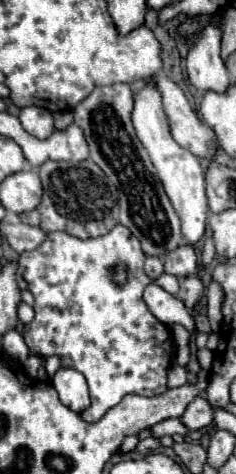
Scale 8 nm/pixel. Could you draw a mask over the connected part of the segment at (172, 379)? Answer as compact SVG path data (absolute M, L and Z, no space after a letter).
M173 363L173 365L169 367L167 377L169 377L169 381L167 381L169 387L181 387L181 385L187 383L187 371L185 371L185 367L181 367L181 365L177 365L177 363Z

